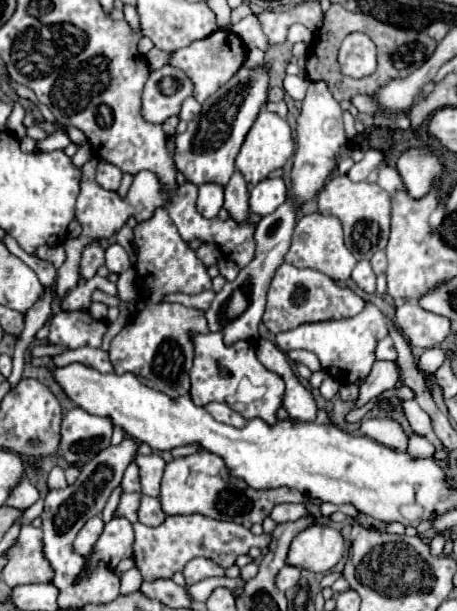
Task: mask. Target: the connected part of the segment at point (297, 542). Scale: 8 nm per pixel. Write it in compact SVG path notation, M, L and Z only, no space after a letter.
M311 525L291 541L287 563L313 573L325 573L339 563L343 553L345 539L337 529L329 525Z

